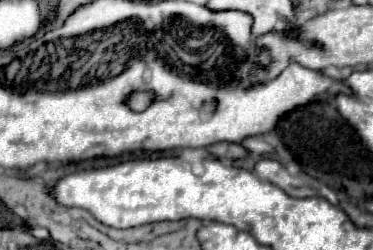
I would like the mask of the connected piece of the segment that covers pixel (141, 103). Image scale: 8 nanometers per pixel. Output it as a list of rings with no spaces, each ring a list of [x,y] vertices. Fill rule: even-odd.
[[[134,93],[130,97],[130,107],[136,111],[142,111],[150,105],[150,101],[152,101],[152,93]]]

